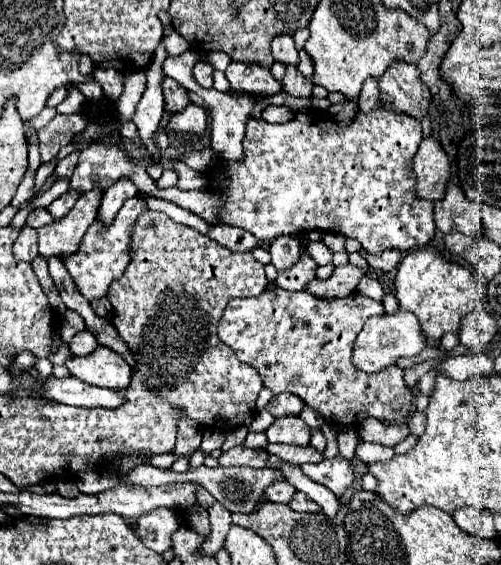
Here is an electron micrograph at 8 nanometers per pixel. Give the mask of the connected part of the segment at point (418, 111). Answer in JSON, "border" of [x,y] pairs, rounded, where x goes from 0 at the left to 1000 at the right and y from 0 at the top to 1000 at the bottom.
{"border":[[[786,113],[770,124],[770,135],[758,138],[758,177],[770,195],[806,198],[830,212],[842,212],[854,202],[858,159],[838,145],[838,124],[826,113]]]}

